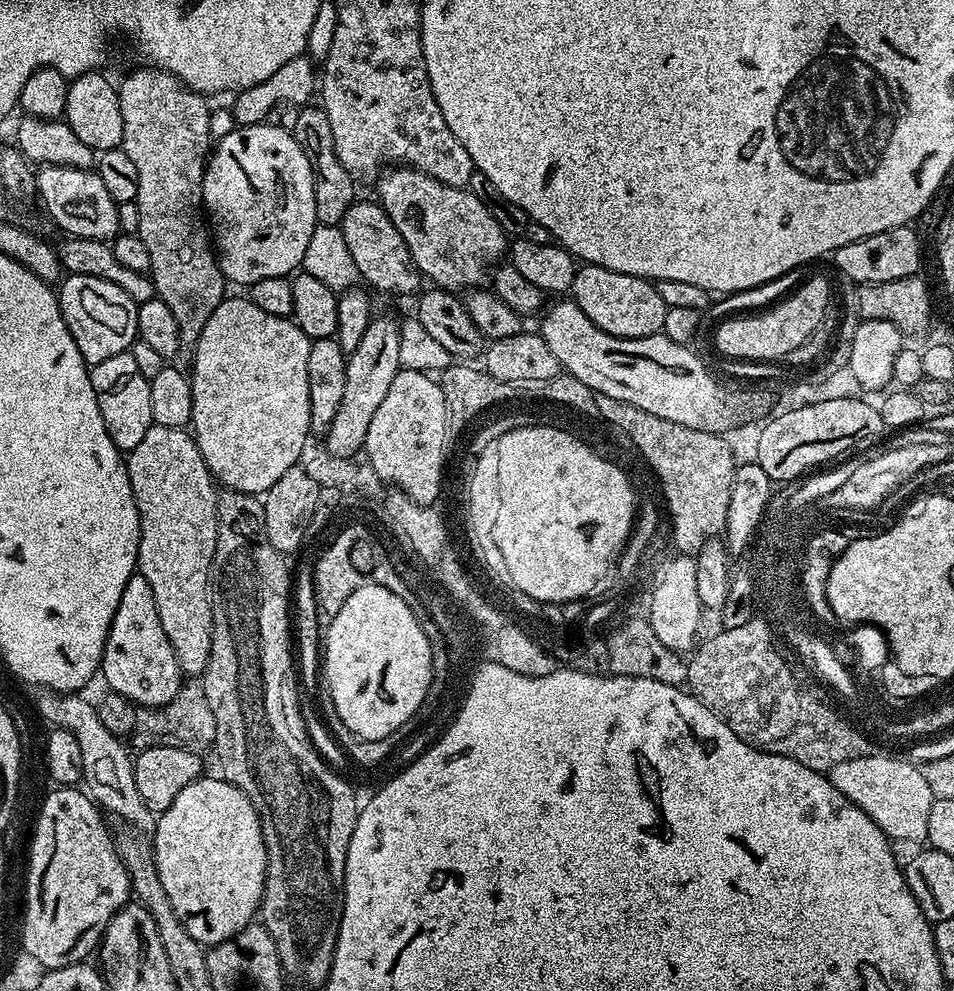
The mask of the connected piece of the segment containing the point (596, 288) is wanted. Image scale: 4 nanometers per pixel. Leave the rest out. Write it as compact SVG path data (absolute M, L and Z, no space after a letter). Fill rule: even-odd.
M584 264L576 273L570 296L586 314L586 318L590 318L590 322L615 336L622 338L654 336L664 327L668 308L662 302L655 283L643 280L640 276Z

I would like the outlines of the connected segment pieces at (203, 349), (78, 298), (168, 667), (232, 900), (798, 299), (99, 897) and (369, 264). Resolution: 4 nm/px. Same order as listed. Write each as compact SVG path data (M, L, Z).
M226 298L210 314L210 322L202 326L202 334L198 342L194 345L196 352L192 356L192 368L190 367L190 379L192 382L192 393L196 396L196 408L192 412L191 431L196 438L196 445L206 462L206 466L212 471L212 479L217 485L234 492L250 492L253 494L263 494L286 474L286 470L297 467L301 463L300 455L304 452L304 447L308 444L308 436L312 432L310 422L310 382L306 378L306 361L310 359L310 346L312 341L308 335L297 326L296 321L287 316L275 316L266 314L266 310L261 310L259 306L254 306L254 302L247 298L232 300Z
M68 274L63 277L59 285L58 295L62 318L74 342L78 342L78 350L89 366L106 362L106 358L114 358L114 354L129 351L136 343L138 306L128 297L126 290L114 286L114 282L106 282L102 278Z
M134 574L130 582L126 582L126 590L122 590L122 599L118 601L118 610L114 610L114 622L100 659L100 672L113 693L124 696L145 710L164 707L180 690L180 657L174 654L174 646L170 646L170 638L166 638L162 630L162 622L158 622L154 590L150 590L150 582L146 582L142 575Z
M207 776L190 782L190 786L186 786L186 790L182 790L182 794L178 794L178 798L174 798L174 802L170 802L167 810L159 813L154 835L154 855L158 878L162 882L162 886L166 886L166 898L170 898L170 906L174 906L174 914L178 914L182 926L186 926L186 934L190 934L190 938L194 938L200 944L211 946L221 944L223 940L228 940L234 934L238 934L247 924L253 923L260 907L260 900L264 897L264 875L268 859L266 858L266 846L262 838L258 814L250 802L250 798L246 798L246 794L242 794L242 790L235 788L229 780L223 778L215 780L214 777Z
M820 276L812 278L805 279L795 290L763 310L721 319L715 325L717 350L733 360L776 362L790 354L790 350L802 346L818 330L818 322L830 312L827 282Z
M65 786L58 790L54 790L49 797L46 797L44 804L41 806L40 813L36 818L36 845L35 859L32 861L32 880L31 880L31 908L28 908L27 923L27 944L31 948L31 952L40 957L45 964L52 964L55 968L61 968L67 964L79 964L85 959L84 956L88 951L95 949L101 943L101 937L104 930L114 918L115 914L121 907L129 903L130 893L132 892L132 884L128 880L128 871L120 857L120 850L117 841L112 840L112 836L108 833L108 828L104 825L101 809L97 807L87 791L81 790L76 786Z
M364 198L357 199L350 210L346 210L346 218L342 218L338 227L342 230L342 238L346 238L346 247L350 249L354 266L358 266L358 274L363 283L368 283L380 292L389 292L392 296L408 296L411 292L416 294L421 291L422 277L410 258L410 250L406 242L402 242L398 226L390 222L379 203L372 201L371 204Z

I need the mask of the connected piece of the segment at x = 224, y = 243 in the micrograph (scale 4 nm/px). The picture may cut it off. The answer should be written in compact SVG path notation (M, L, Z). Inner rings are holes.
M260 123L256 125L237 126L233 132L226 134L226 138L215 141L211 149L207 164L204 165L204 207L207 219L210 221L211 231L214 233L214 248L218 253L220 270L224 274L225 281L241 286L247 286L258 282L262 278L278 278L295 273L304 263L306 246L310 242L310 234L314 234L317 228L316 211L314 210L314 178L312 167L298 142L292 137L291 131L281 125Z

